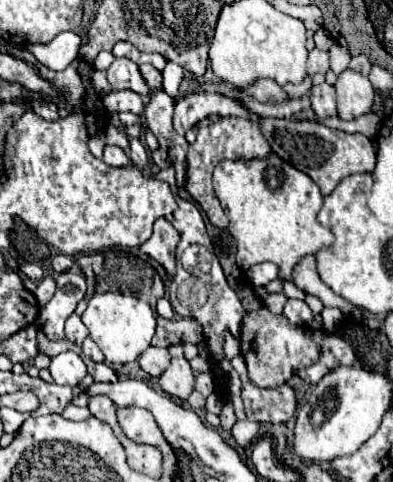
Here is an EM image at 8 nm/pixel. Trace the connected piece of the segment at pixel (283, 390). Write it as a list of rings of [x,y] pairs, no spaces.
[[[235,356],[231,360],[231,366],[239,372],[241,382],[243,382],[243,404],[245,404],[245,414],[249,420],[255,422],[271,422],[279,424],[295,414],[295,394],[293,390],[283,384],[273,390],[261,390],[257,388],[249,376],[247,376],[247,366],[241,356]]]

